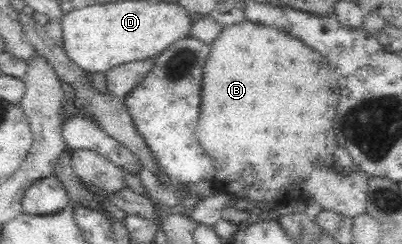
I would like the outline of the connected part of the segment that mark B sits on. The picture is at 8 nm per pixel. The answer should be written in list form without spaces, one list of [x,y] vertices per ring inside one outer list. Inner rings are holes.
[[[248,20],[222,27],[218,38],[211,43],[209,54],[203,66],[202,106],[196,136],[215,162],[214,190],[233,194],[239,202],[223,210],[223,219],[238,224],[252,213],[264,215],[267,208],[257,206],[257,202],[266,204],[266,201],[275,205],[314,199],[322,206],[330,204],[328,210],[333,210],[336,196],[322,198],[322,194],[318,194],[322,186],[308,184],[322,171],[333,178],[342,176],[332,169],[335,164],[332,150],[337,146],[332,118],[339,105],[339,85],[326,58],[298,38]]]

